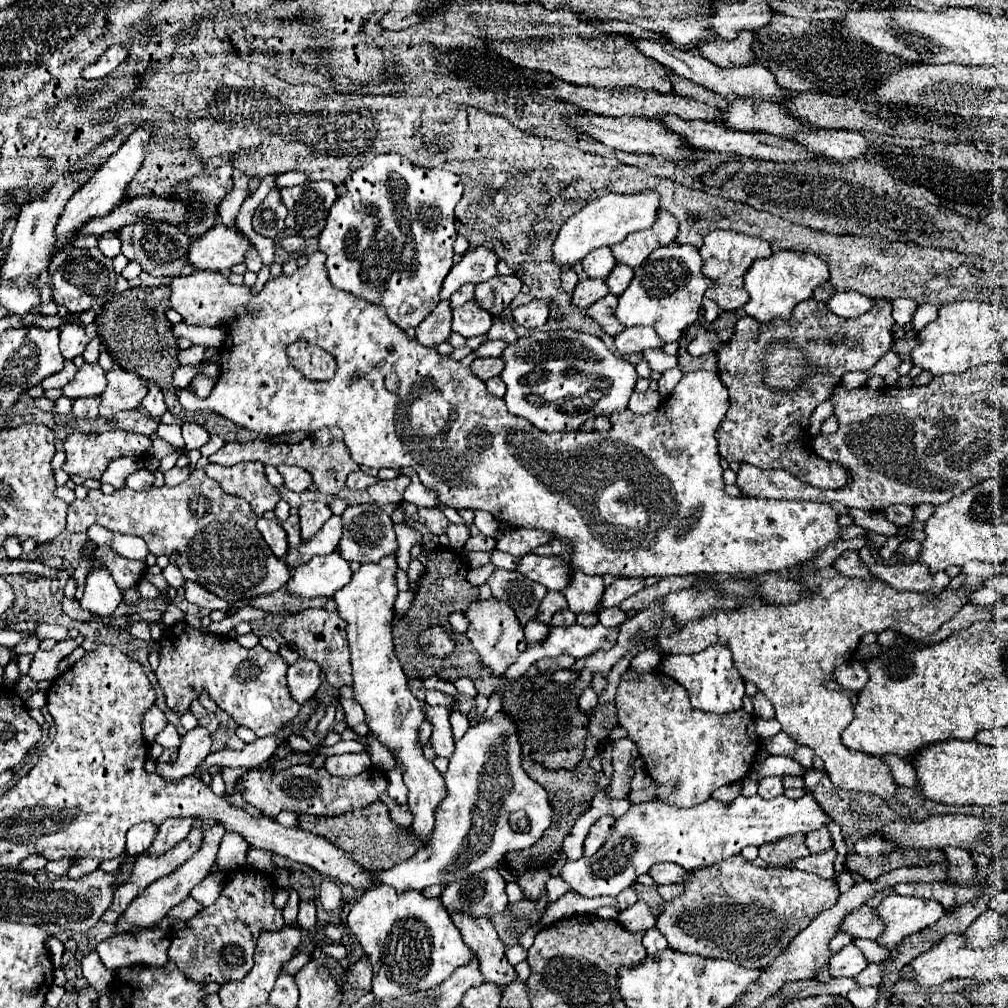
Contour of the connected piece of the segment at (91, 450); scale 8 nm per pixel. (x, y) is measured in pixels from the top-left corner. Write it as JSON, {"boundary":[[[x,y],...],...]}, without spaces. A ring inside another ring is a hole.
{"boundary":[[[110,430],[110,432],[100,432],[100,434],[74,432],[64,440],[66,462],[64,462],[62,468],[68,474],[78,474],[82,478],[100,480],[112,460],[118,460],[118,458],[148,460],[148,450],[150,448],[152,448],[152,440],[148,436],[134,434],[134,432],[124,432],[124,430]]]}

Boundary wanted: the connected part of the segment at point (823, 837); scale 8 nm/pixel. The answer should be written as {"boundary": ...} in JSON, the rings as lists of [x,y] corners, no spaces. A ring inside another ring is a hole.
{"boundary":[[[818,828],[818,830],[808,832],[808,836],[806,836],[806,846],[808,846],[810,854],[816,854],[816,852],[822,852],[822,850],[832,848],[830,832],[828,832],[826,828]]]}

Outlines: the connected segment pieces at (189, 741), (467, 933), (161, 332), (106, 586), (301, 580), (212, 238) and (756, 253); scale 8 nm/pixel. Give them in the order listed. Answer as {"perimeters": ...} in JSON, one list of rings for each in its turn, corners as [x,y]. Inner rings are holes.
{"perimeters":[[[[196,726],[196,728],[188,730],[186,736],[182,736],[182,744],[180,744],[180,750],[178,750],[176,764],[158,762],[156,772],[166,780],[178,780],[182,776],[194,774],[196,768],[210,754],[210,748],[212,748],[210,732],[204,726]]],[[[452,912],[448,914],[462,932],[464,942],[478,958],[484,982],[492,982],[498,986],[500,992],[504,992],[506,986],[512,984],[518,976],[514,966],[506,960],[504,942],[494,930],[490,918],[468,918],[466,914],[452,914]]],[[[138,286],[138,288],[132,288],[132,290],[118,294],[116,298],[112,298],[112,302],[104,304],[96,314],[96,326],[98,326],[98,334],[100,334],[104,348],[108,350],[112,360],[118,366],[122,366],[124,370],[130,370],[130,372],[138,374],[140,378],[158,382],[162,392],[164,392],[166,406],[172,414],[180,416],[186,422],[196,422],[196,424],[206,426],[206,430],[210,434],[218,434],[224,442],[248,442],[248,440],[252,440],[254,438],[252,432],[236,426],[230,420],[224,420],[218,414],[188,412],[180,406],[178,396],[176,396],[176,388],[172,384],[172,372],[176,366],[180,366],[176,360],[178,346],[176,346],[176,338],[170,330],[172,322],[166,318],[168,308],[170,308],[170,286],[158,286],[158,288]]],[[[92,548],[88,556],[90,570],[86,576],[86,588],[84,588],[84,596],[80,598],[80,606],[92,612],[94,616],[106,618],[106,616],[112,616],[116,606],[122,602],[122,592],[118,590],[108,568],[102,562],[98,562],[94,552],[96,548]],[[92,564],[96,564],[96,568],[92,568]]],[[[340,550],[326,556],[314,556],[306,564],[294,568],[288,580],[288,592],[292,596],[334,596],[350,582],[350,564],[342,558]]],[[[218,222],[212,230],[194,240],[188,252],[188,264],[200,270],[228,270],[244,262],[250,248],[250,238],[242,230]]],[[[716,230],[704,238],[700,256],[704,260],[704,266],[702,266],[704,276],[716,280],[716,286],[706,292],[706,298],[714,300],[722,310],[738,310],[750,298],[748,292],[744,290],[744,274],[758,258],[772,256],[772,250],[770,250],[770,244],[762,238],[746,236],[746,234],[732,232],[732,230]]]]}

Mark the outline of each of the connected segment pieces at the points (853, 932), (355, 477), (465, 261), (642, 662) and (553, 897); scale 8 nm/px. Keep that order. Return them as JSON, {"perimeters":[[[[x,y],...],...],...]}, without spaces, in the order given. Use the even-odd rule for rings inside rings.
{"perimeters":[[[[866,904],[846,914],[842,918],[842,924],[838,926],[838,932],[848,932],[852,938],[868,938],[868,940],[876,940],[880,936],[880,930],[882,930],[880,920]]],[[[356,470],[356,472],[352,472],[352,474],[348,476],[346,486],[348,486],[350,490],[366,490],[370,484],[376,484],[376,482],[378,482],[376,476],[370,476],[370,474],[364,474],[364,472]]],[[[476,248],[476,250],[464,252],[462,260],[458,264],[454,264],[450,274],[446,276],[440,298],[448,300],[450,294],[456,292],[466,282],[478,284],[478,282],[490,280],[492,276],[496,276],[496,262],[498,262],[498,256],[486,248]]],[[[644,650],[644,654],[640,654],[640,656],[636,656],[634,660],[632,660],[632,666],[638,662],[638,670],[640,672],[650,672],[650,670],[656,670],[658,668],[658,664],[662,662],[662,658],[660,658],[660,654],[656,654],[654,650]]],[[[552,876],[552,878],[548,880],[548,884],[546,884],[546,890],[548,890],[548,904],[554,904],[564,892],[570,890],[570,886],[568,886],[566,882],[562,882],[560,878]]]]}

